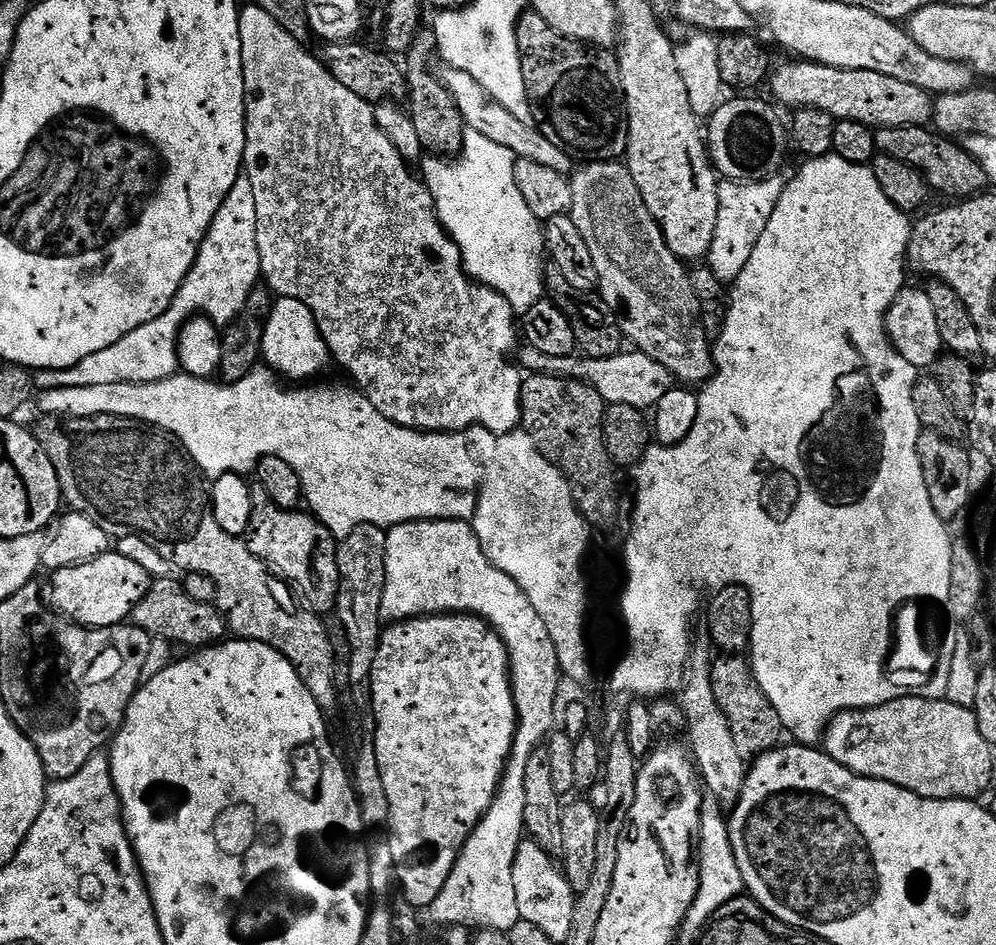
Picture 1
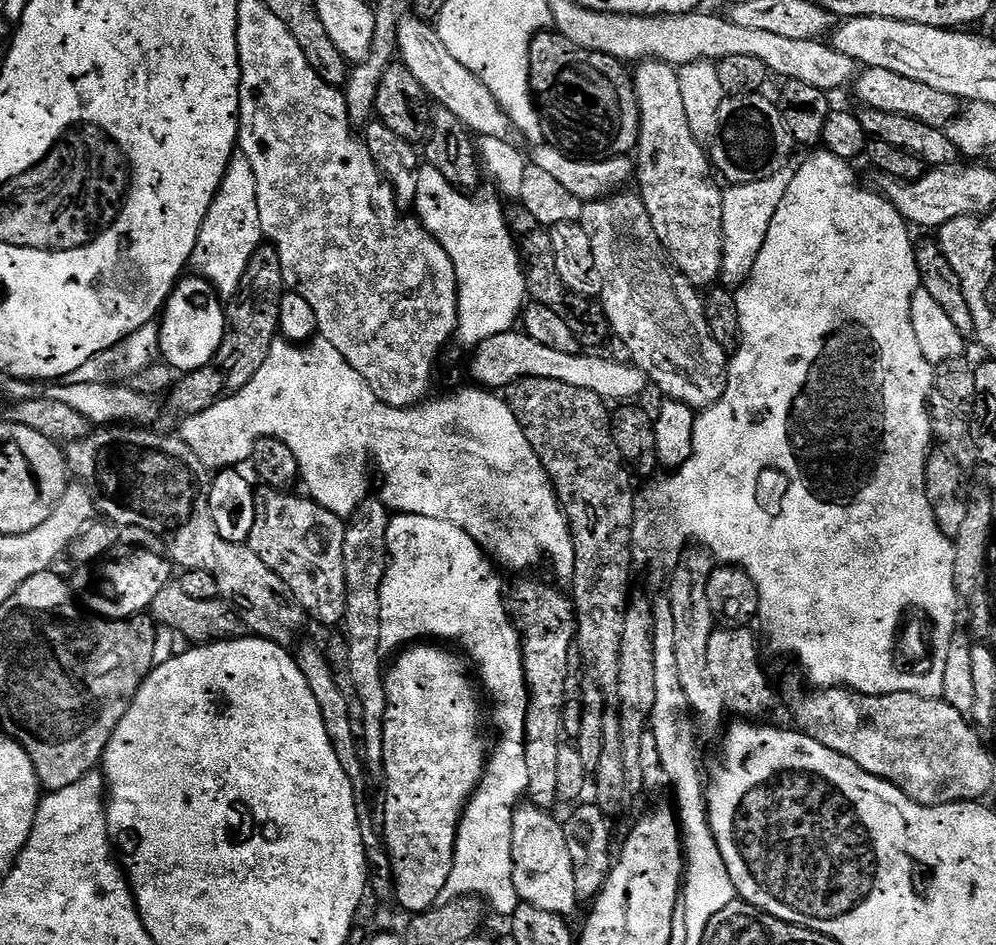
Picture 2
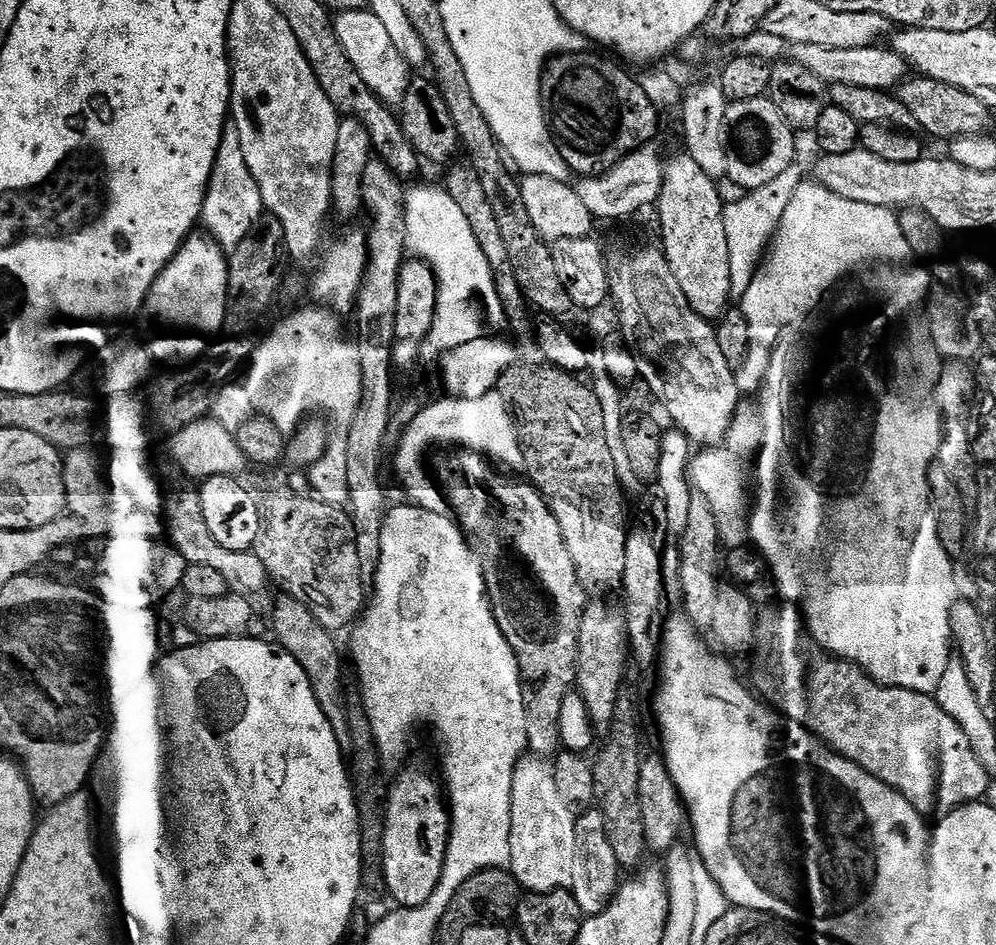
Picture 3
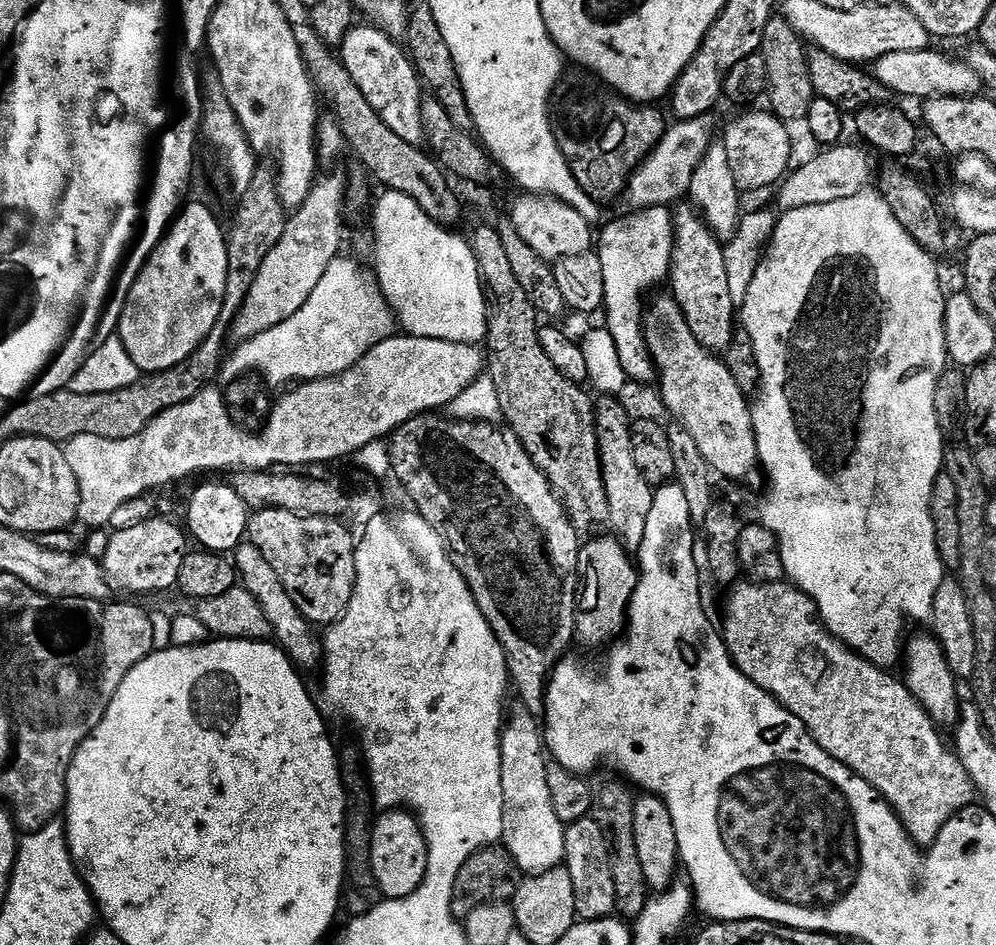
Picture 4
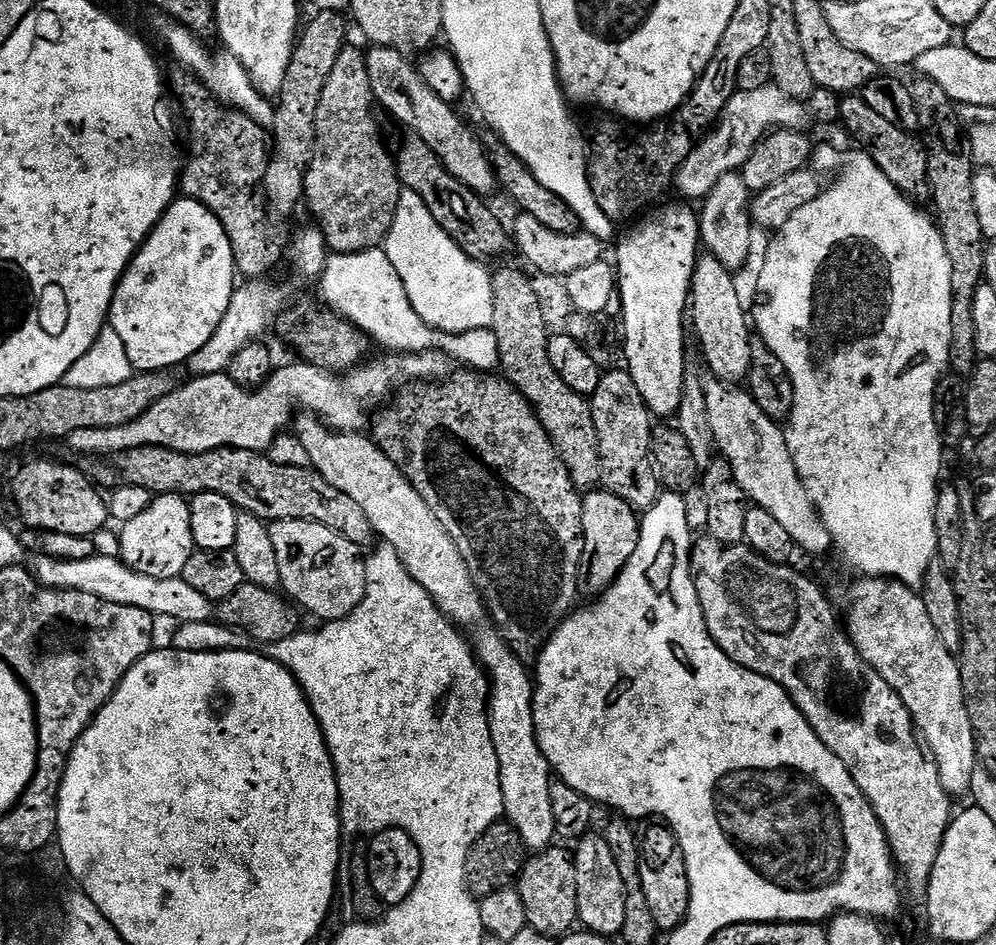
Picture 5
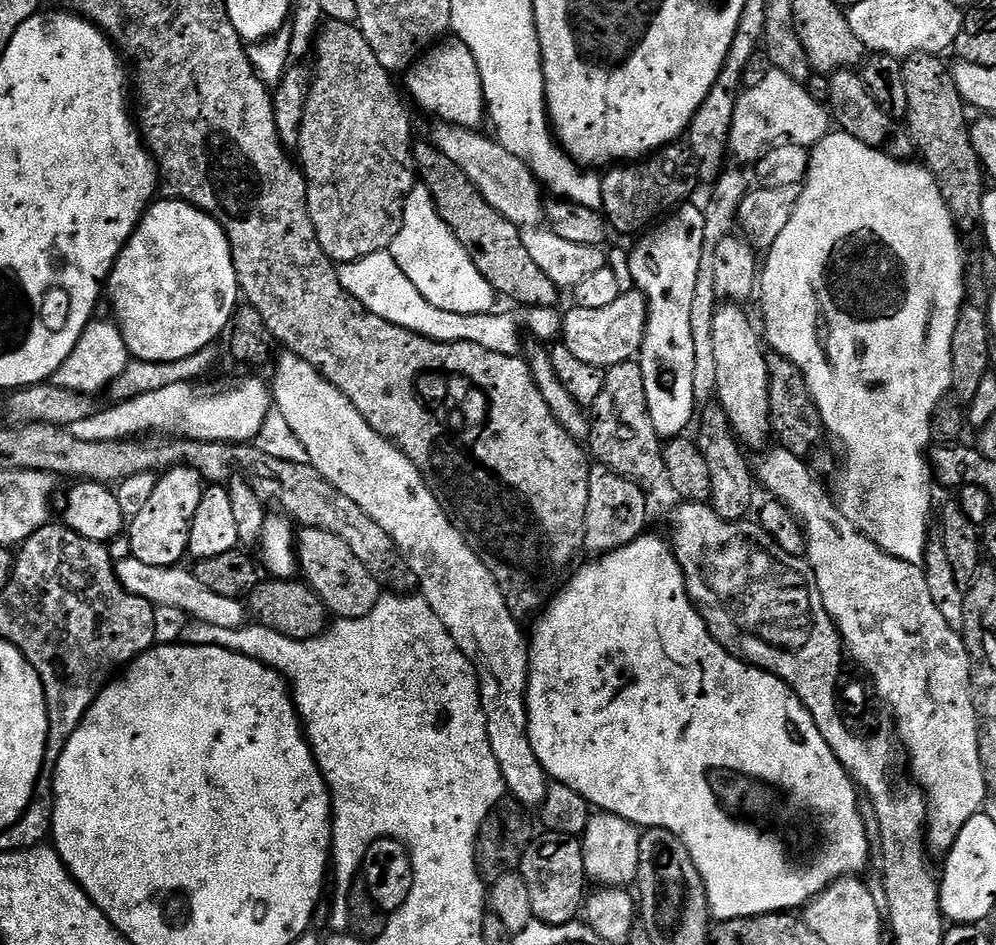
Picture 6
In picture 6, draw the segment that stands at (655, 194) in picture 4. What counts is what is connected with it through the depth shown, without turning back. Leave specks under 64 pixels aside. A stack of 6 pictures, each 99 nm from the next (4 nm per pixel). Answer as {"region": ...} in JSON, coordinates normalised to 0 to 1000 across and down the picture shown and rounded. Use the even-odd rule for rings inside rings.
{"region":[[[776,74],[769,78],[769,84],[762,91],[747,93],[739,105],[731,154],[736,170],[744,169],[745,172],[754,175],[768,160],[769,154],[790,150],[814,158],[832,139],[832,115],[815,104],[804,86]]]}

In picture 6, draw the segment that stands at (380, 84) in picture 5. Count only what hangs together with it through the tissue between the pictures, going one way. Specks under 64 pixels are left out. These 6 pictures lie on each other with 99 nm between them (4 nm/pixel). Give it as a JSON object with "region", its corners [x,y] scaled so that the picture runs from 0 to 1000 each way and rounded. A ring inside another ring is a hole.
{"region":[[[445,129],[437,133],[439,135],[435,138],[432,150],[438,160],[448,163],[448,167],[452,167],[452,171],[456,171],[456,176],[460,176],[464,184],[468,184],[468,188],[472,188],[484,210],[488,210],[488,214],[492,214],[492,218],[496,218],[500,226],[507,229],[523,243],[539,240],[546,233],[547,213],[542,212],[544,196],[532,176],[524,171],[524,167],[516,167],[516,163],[512,163],[508,154],[504,154],[493,143],[485,144],[485,139],[461,135],[458,131]]]}

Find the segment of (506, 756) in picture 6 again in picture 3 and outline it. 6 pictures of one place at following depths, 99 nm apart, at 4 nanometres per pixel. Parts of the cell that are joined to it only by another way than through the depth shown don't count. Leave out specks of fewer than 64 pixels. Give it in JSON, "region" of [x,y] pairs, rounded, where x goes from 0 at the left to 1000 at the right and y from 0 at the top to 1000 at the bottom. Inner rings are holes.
{"region":[[[523,799],[512,840],[512,922],[527,945],[573,941],[577,873],[576,861],[560,844],[553,812],[539,800]]]}

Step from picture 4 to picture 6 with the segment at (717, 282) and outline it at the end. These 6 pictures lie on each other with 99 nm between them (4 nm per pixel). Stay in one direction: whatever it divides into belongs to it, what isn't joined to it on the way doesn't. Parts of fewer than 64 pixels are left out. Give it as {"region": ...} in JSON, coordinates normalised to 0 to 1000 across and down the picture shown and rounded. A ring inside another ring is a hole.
{"region":[[[731,320],[720,325],[716,334],[716,362],[720,411],[718,422],[729,434],[736,458],[748,475],[766,475],[773,466],[775,448],[771,446],[773,434],[771,417],[771,378],[765,367],[765,356],[755,348],[746,325]]]}

